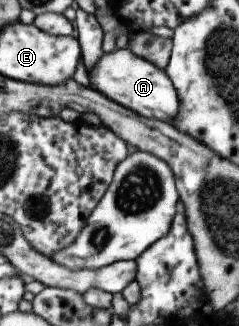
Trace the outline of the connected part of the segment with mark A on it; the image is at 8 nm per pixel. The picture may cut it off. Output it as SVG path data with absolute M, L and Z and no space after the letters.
M128 49L104 53L87 76L91 88L138 116L171 123L177 115L180 100L165 72L134 56Z

